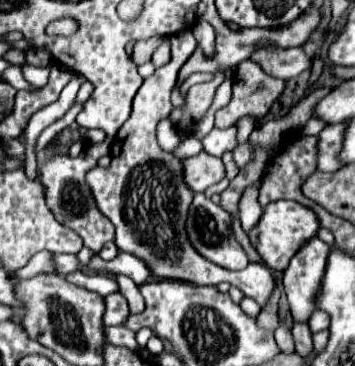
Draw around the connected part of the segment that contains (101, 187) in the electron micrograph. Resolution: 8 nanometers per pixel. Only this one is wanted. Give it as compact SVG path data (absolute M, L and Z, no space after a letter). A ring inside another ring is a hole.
M181 31L171 37L171 61L147 77L133 99L131 117L123 123L111 145L111 165L95 167L87 173L87 183L93 191L99 211L115 225L115 245L119 251L139 257L157 279L185 281L195 285L219 285L223 281L239 287L245 295L265 305L273 291L273 277L269 267L249 263L243 271L227 271L209 259L203 259L187 239L185 223L191 207L193 191L183 183L183 161L167 153L157 143L157 125L169 117L171 89L177 83L179 67L189 59L195 49L191 31Z

